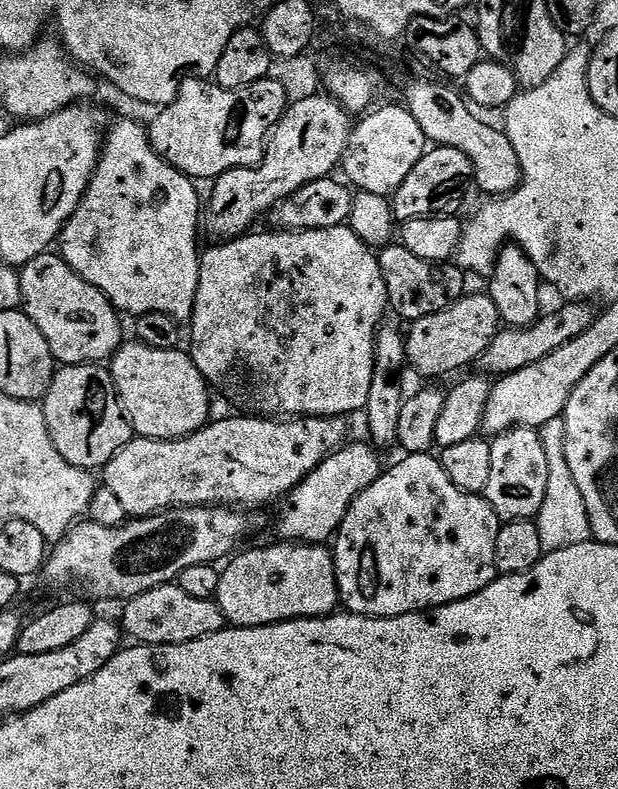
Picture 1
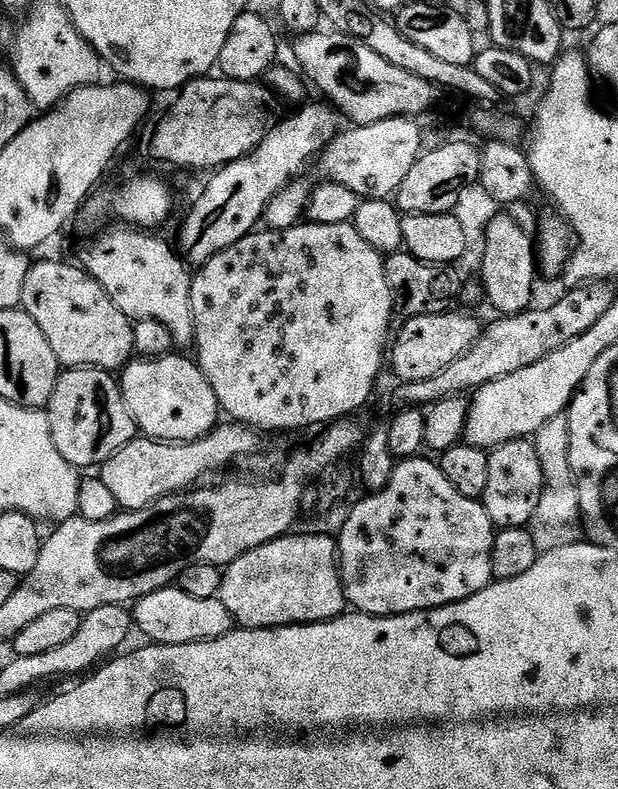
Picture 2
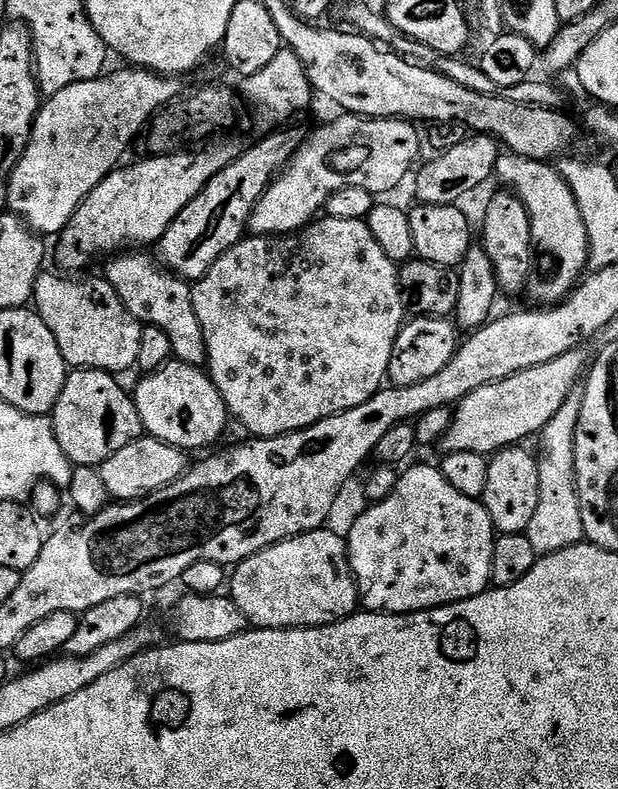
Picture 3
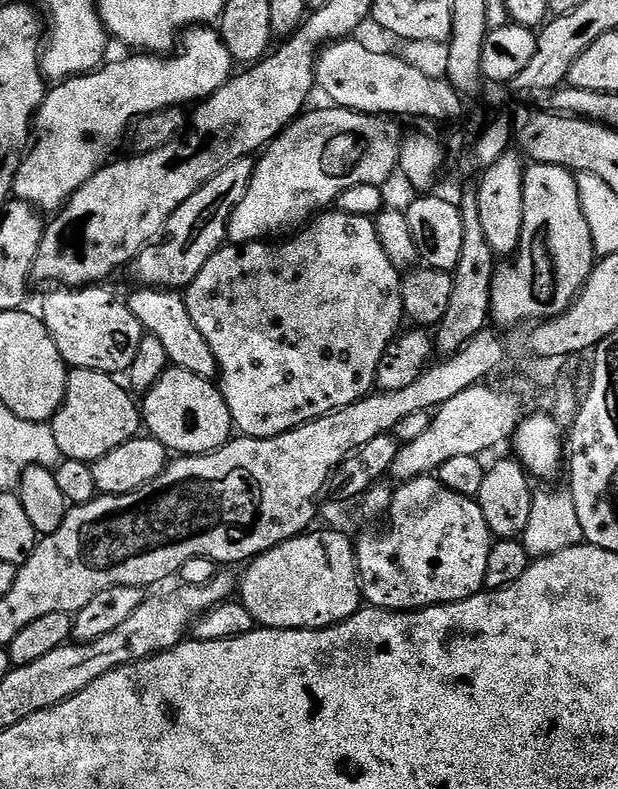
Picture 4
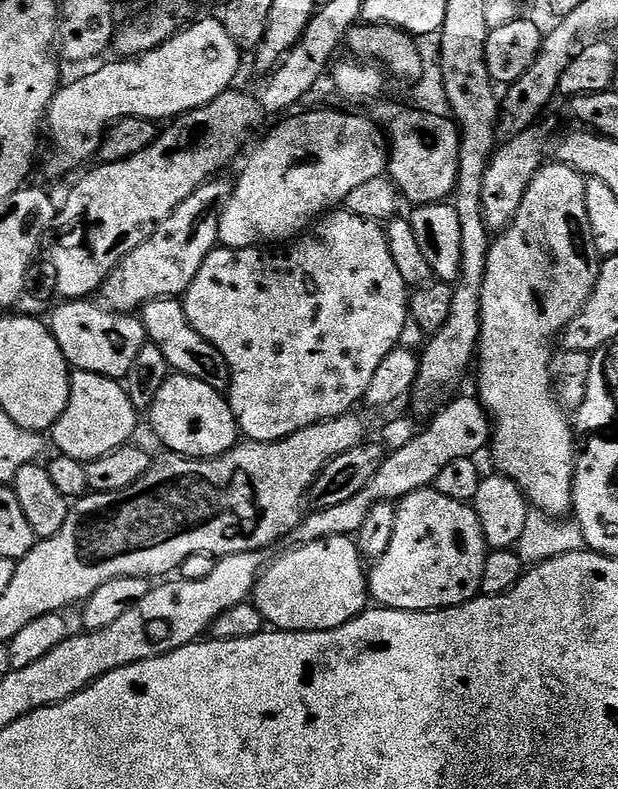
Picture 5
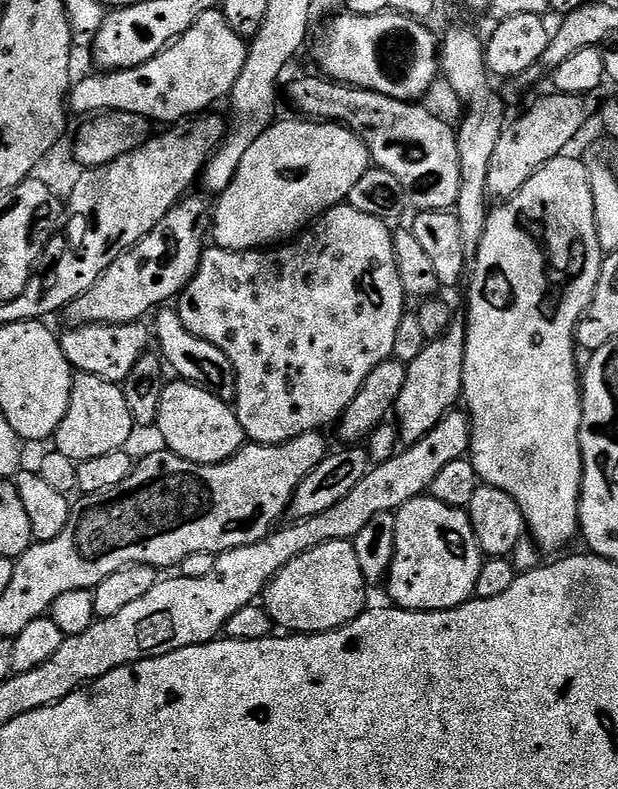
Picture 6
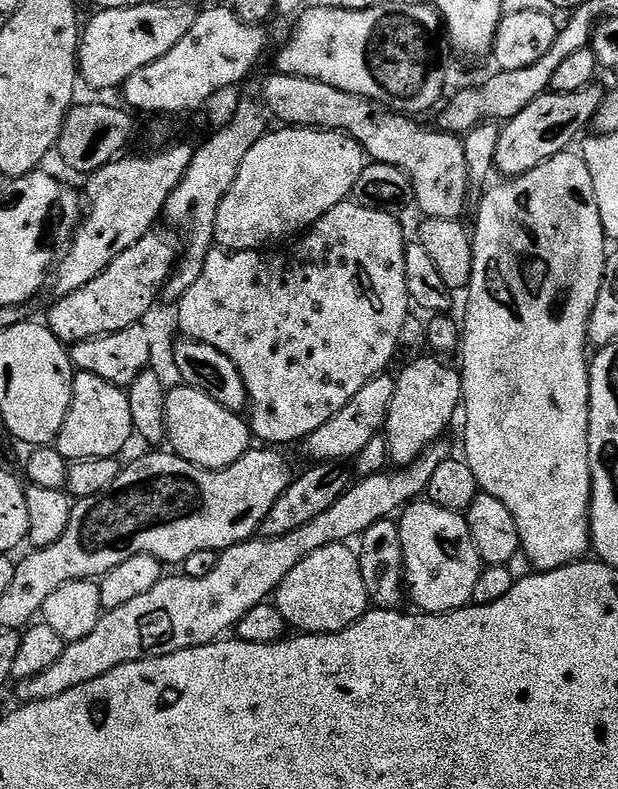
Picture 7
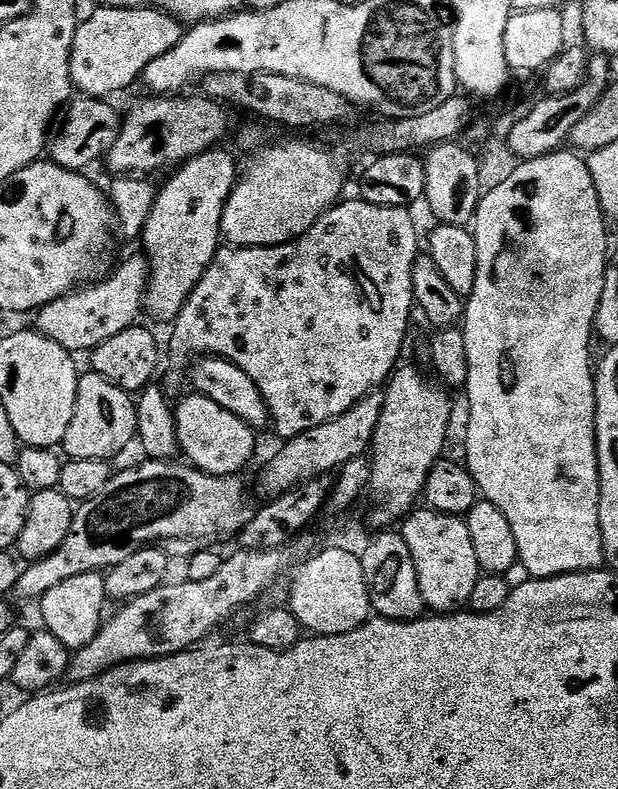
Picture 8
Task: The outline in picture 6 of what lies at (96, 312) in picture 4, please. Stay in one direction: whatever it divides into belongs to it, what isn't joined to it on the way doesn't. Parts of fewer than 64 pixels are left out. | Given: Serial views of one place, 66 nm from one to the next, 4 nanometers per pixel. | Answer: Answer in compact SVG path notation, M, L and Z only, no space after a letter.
M147 323L135 324L82 324L69 327L65 336L59 337L66 358L76 372L94 374L112 384L120 384L134 370L134 362L149 351L150 328Z

